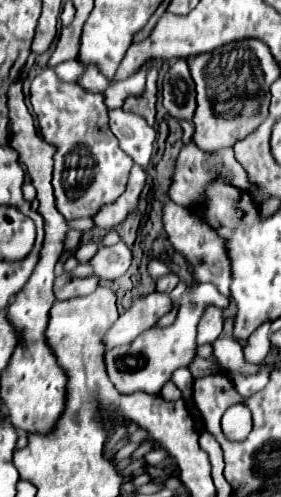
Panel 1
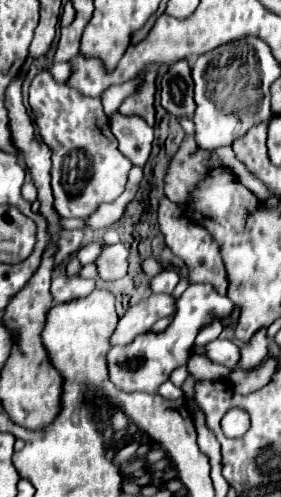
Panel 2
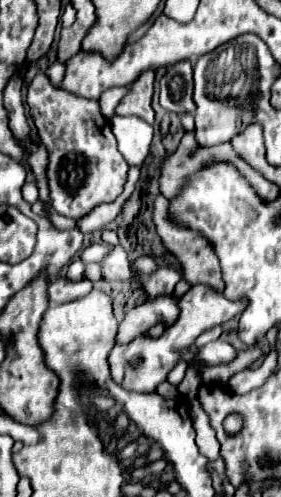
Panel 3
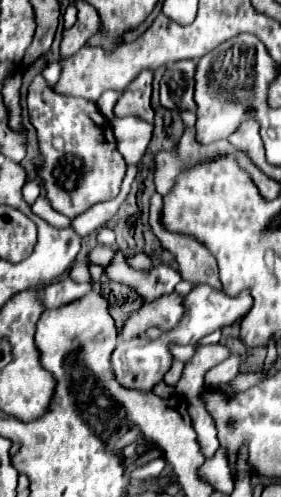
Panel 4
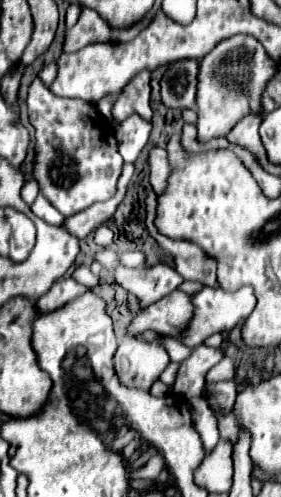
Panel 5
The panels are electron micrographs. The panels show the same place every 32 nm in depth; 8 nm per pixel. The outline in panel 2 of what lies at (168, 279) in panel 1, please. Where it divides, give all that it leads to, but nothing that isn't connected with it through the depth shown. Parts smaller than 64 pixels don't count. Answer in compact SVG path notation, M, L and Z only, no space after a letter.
M166 268L150 280L150 290L152 290L152 294L160 294L160 292L170 294L174 290L174 286L178 284L178 280L180 280L180 276L174 270Z

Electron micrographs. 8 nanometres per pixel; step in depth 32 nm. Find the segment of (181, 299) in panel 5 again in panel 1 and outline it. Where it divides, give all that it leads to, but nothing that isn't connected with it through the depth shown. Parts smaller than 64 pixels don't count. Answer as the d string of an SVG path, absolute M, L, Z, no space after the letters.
M152 292L150 296L138 300L132 308L128 308L124 314L120 314L120 318L116 320L116 324L112 326L112 330L108 332L106 346L114 348L114 346L122 346L132 342L138 334L146 332L148 328L152 328L158 318L162 318L164 314L168 314L172 310L172 300L168 294L156 294Z

